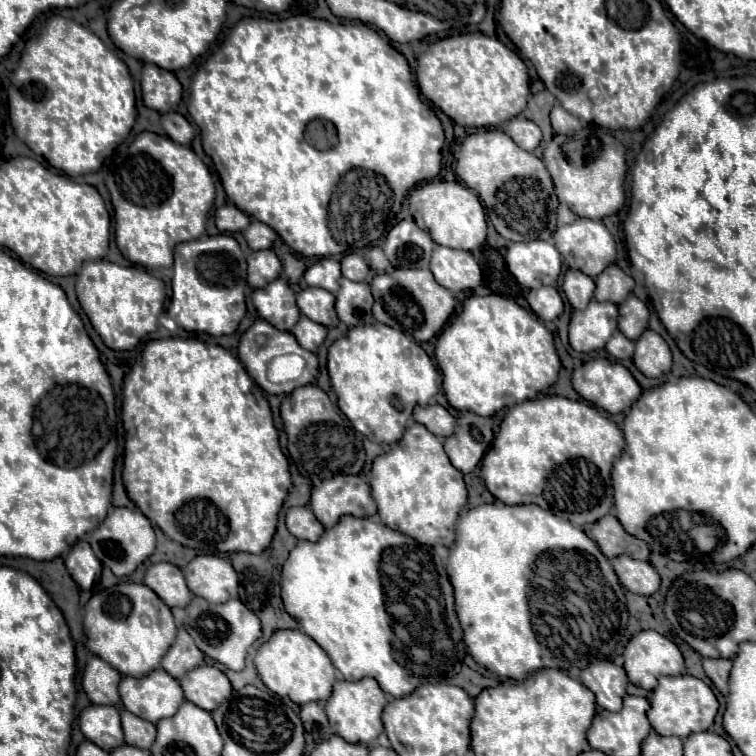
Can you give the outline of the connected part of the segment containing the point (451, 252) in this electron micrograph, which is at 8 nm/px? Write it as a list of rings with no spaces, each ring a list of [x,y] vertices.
[[[436,246],[430,260],[430,270],[436,282],[448,288],[452,294],[474,290],[482,282],[482,270],[474,256],[466,250]]]

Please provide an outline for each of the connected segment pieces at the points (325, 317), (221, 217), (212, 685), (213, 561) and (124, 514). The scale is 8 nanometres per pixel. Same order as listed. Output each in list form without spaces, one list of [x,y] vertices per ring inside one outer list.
[[[304,288],[296,296],[296,304],[306,318],[310,318],[312,322],[318,322],[326,328],[334,328],[340,322],[336,316],[336,310],[334,310],[334,296],[326,290]]]
[[[220,206],[214,216],[216,216],[218,230],[228,232],[228,234],[242,232],[250,224],[250,218],[242,210],[238,210],[236,206]]]
[[[198,666],[190,670],[190,674],[180,680],[180,686],[186,700],[206,712],[216,710],[232,694],[230,680],[216,666]]]
[[[214,554],[196,556],[184,568],[184,576],[190,592],[208,602],[226,602],[238,596],[238,576],[228,558]]]
[[[112,508],[102,526],[88,534],[88,542],[102,566],[108,566],[116,576],[130,576],[156,548],[156,536],[150,520],[140,510],[128,508]]]

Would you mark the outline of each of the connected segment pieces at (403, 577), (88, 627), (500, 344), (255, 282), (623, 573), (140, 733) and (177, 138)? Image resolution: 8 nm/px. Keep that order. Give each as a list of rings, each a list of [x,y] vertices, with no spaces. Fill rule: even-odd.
[[[346,516],[336,526],[324,530],[316,544],[306,540],[298,542],[282,566],[280,596],[286,612],[330,656],[332,664],[346,680],[356,682],[370,676],[386,694],[402,698],[418,684],[446,684],[456,676],[460,672],[466,646],[454,612],[454,594],[450,594],[450,602],[442,602],[442,590],[452,590],[452,586],[442,562],[438,568],[430,550],[420,544],[418,550],[390,550],[390,554],[382,558],[382,566],[378,570],[378,554],[382,554],[382,546],[386,546],[386,530],[390,528],[374,524],[368,518]]]
[[[120,582],[112,588],[96,592],[84,614],[86,648],[114,666],[120,674],[144,678],[160,666],[162,656],[176,638],[176,622],[170,608],[146,586],[136,582]]]
[[[498,294],[466,298],[462,314],[456,316],[454,322],[446,326],[438,336],[434,356],[444,376],[442,386],[448,404],[456,410],[468,410],[478,416],[492,416],[506,406],[536,398],[538,392],[548,390],[558,380],[560,370],[560,358],[554,348],[554,338],[538,320],[538,316],[526,312],[514,300]]]
[[[272,250],[252,252],[246,258],[246,262],[248,262],[248,276],[246,276],[246,280],[250,282],[252,288],[262,288],[262,286],[270,284],[282,272],[282,264],[280,264],[278,256]]]
[[[616,556],[610,560],[614,566],[614,572],[618,574],[618,580],[624,588],[628,588],[634,594],[652,596],[660,586],[660,576],[652,568],[650,562],[634,560],[630,556]]]
[[[122,710],[120,720],[122,720],[122,730],[128,746],[134,746],[140,750],[148,750],[152,746],[154,734],[156,734],[156,726],[152,722],[146,722],[126,710]]]
[[[178,112],[162,114],[160,122],[162,122],[162,128],[168,134],[168,138],[172,138],[174,142],[178,142],[182,146],[190,146],[192,138],[194,138],[194,128],[182,114],[178,114]]]

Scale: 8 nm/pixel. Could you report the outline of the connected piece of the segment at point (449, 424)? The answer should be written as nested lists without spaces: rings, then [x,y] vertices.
[[[440,404],[416,408],[414,420],[418,424],[424,424],[426,430],[438,438],[448,438],[454,432],[454,424],[456,424],[456,418],[446,408],[442,408]]]

